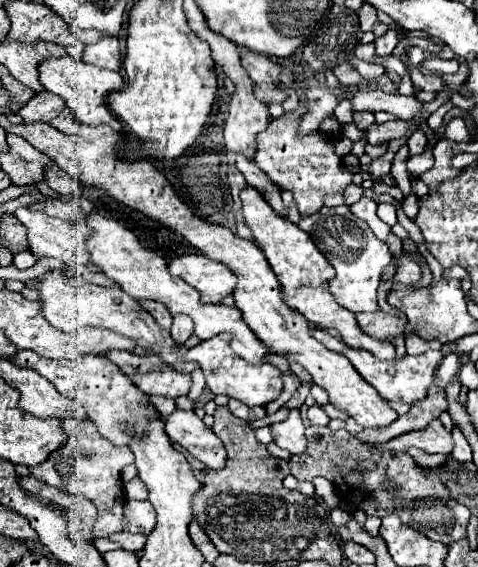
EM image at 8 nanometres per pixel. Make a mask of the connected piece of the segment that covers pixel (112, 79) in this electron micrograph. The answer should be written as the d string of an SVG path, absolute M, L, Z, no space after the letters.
M61 56L61 58L47 58L39 64L39 80L47 92L53 92L65 100L65 104L71 108L71 112L89 126L95 124L107 124L113 130L121 132L121 124L117 118L111 116L109 108L105 106L107 94L121 90L123 86L123 76L119 72L103 70L91 64L85 64L83 60L73 60L71 56Z

